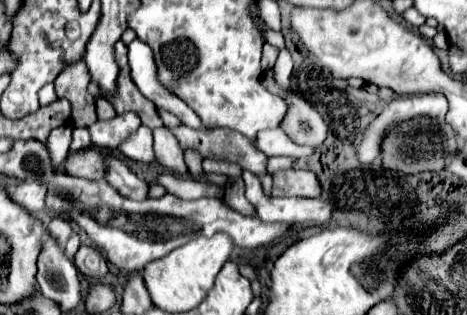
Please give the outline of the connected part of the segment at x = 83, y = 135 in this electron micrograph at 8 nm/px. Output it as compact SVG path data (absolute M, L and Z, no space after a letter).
M76 127L74 133L72 133L72 145L70 145L70 149L72 149L72 151L78 151L78 149L88 149L88 147L92 147L92 145L94 145L94 143L92 143L92 139L90 139L88 127Z

